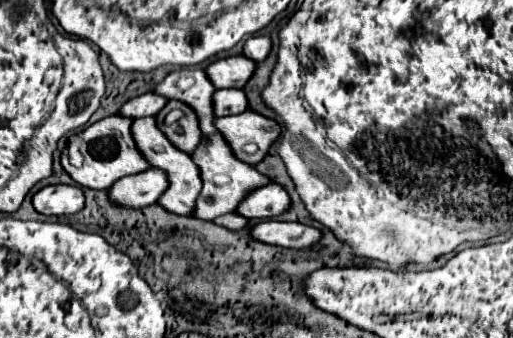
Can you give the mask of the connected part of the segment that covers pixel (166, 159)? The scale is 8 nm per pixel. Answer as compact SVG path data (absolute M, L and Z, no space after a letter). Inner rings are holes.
M156 117L134 119L132 135L134 135L134 141L136 141L138 149L150 161L150 165L158 167L158 169L164 169L166 175L168 175L170 185L168 185L166 193L158 199L158 203L170 213L192 215L194 213L194 201L198 199L198 193L202 191L202 179L198 177L198 167L194 165L194 161L190 161L190 153L186 153L186 151L172 145L172 141L166 137L166 133L158 127Z

